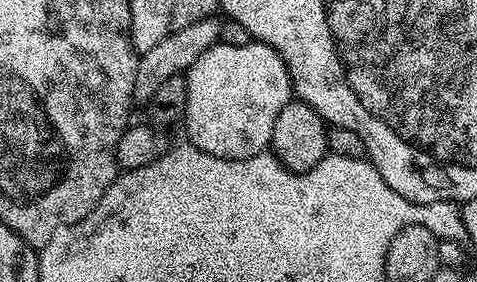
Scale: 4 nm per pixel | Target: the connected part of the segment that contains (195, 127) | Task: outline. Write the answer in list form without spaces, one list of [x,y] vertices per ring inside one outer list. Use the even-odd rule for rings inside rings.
[[[254,41],[247,45],[227,45],[222,42],[214,43],[212,47],[205,49],[205,53],[201,53],[201,57],[197,57],[197,61],[193,61],[193,65],[185,72],[185,78],[187,80],[187,88],[189,89],[189,97],[185,101],[185,113],[183,114],[181,123],[182,126],[187,126],[186,142],[190,146],[209,153],[215,159],[252,159],[254,155],[262,155],[270,148],[271,138],[273,137],[273,125],[277,121],[277,113],[281,113],[281,109],[285,109],[285,105],[292,102],[293,99],[289,69],[282,57],[272,47]]]

